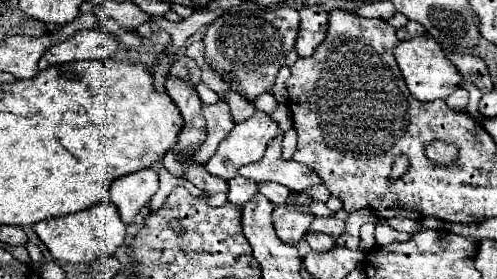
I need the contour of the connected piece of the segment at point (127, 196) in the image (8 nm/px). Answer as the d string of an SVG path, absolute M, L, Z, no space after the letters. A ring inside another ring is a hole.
M149 168L113 182L109 202L117 206L119 216L125 224L133 224L141 208L149 204L149 200L157 190L159 190L159 176L155 170Z

